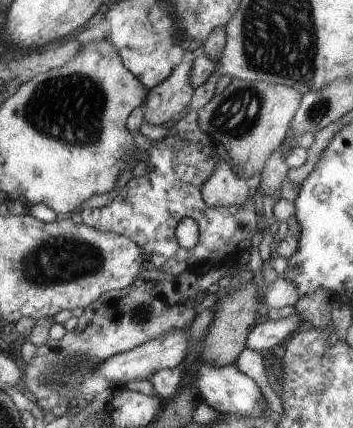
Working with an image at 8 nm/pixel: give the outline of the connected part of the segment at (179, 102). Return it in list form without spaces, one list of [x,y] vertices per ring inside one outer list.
[[[181,51],[178,67],[174,73],[171,73],[161,85],[149,90],[141,106],[144,122],[154,124],[154,126],[165,125],[172,116],[182,112],[191,104],[194,86],[189,80],[197,54],[198,51]]]

